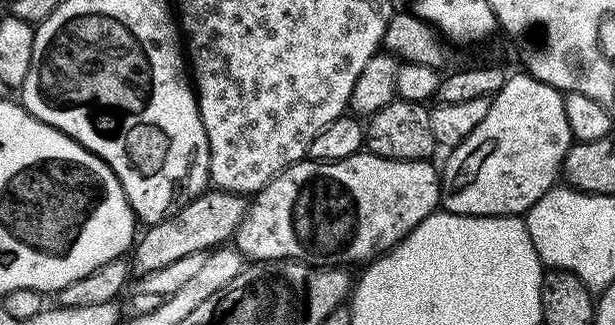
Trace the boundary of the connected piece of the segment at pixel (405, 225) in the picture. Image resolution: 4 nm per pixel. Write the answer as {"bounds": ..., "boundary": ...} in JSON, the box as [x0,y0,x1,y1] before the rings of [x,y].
{"bounds":[233,151,441,268],"boundary":[[[361,151],[355,156],[341,158],[333,162],[324,160],[312,160],[304,158],[298,160],[293,166],[289,166],[277,178],[262,188],[260,192],[254,193],[250,201],[245,218],[241,226],[235,231],[233,237],[234,247],[243,253],[244,257],[251,262],[266,262],[269,260],[299,260],[302,264],[315,264],[319,268],[334,268],[336,266],[352,266],[351,264],[366,265],[368,262],[380,257],[385,252],[391,251],[395,245],[402,242],[416,226],[425,218],[429,218],[431,213],[436,211],[441,204],[441,172],[438,167],[434,168],[431,160],[390,160],[374,156],[372,152]]]}

